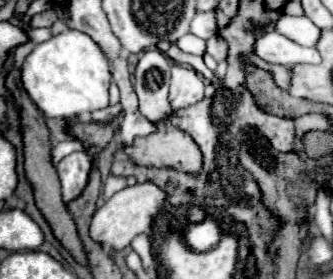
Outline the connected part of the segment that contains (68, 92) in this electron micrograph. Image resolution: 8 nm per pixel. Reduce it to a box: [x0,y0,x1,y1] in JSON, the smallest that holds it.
[21,29,109,119]

